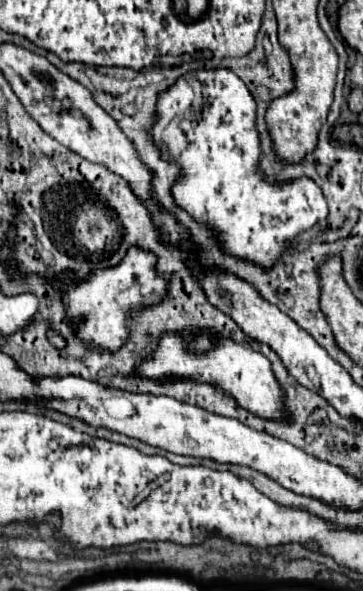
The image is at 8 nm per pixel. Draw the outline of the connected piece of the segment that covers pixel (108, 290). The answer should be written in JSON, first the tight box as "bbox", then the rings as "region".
{"bbox":[65,247,165,351],"region":[[[131,247],[125,255],[125,259],[121,261],[121,265],[117,267],[109,267],[109,269],[99,269],[93,271],[89,281],[83,281],[79,285],[67,285],[65,291],[65,307],[67,313],[79,321],[79,337],[83,341],[87,341],[89,345],[99,345],[103,349],[109,351],[117,351],[121,347],[121,343],[127,337],[127,329],[125,329],[125,321],[127,315],[119,315],[119,305],[117,305],[117,297],[123,289],[135,285],[139,279],[143,283],[159,283],[159,287],[165,287],[165,281],[155,273],[155,255],[141,251],[137,247]]]}

